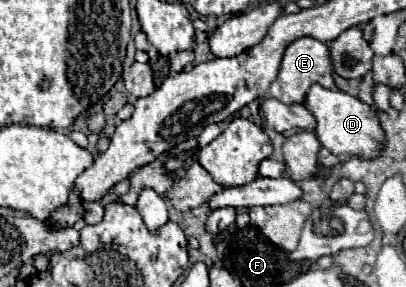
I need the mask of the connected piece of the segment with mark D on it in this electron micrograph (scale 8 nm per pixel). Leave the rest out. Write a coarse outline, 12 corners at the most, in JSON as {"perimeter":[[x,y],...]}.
{"perimeter":[[314,84],[304,108],[336,156],[380,154],[376,112],[338,88]]}

